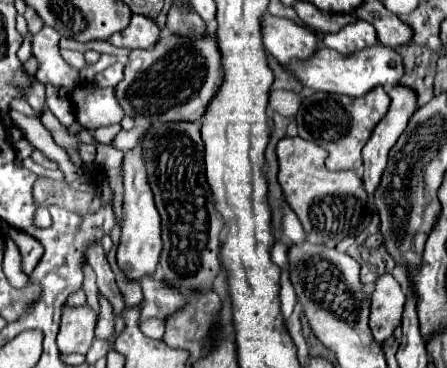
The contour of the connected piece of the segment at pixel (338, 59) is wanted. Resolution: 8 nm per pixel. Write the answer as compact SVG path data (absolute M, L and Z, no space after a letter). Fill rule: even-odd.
M376 43L368 49L350 53L350 55L342 55L342 53L332 51L322 45L314 53L312 59L308 59L304 63L294 61L286 69L290 69L302 81L302 85L308 85L316 91L340 93L340 95L348 95L348 97L362 97L378 85L398 85L398 81L404 75L404 63L402 63L400 55L392 47L384 47L380 43Z

